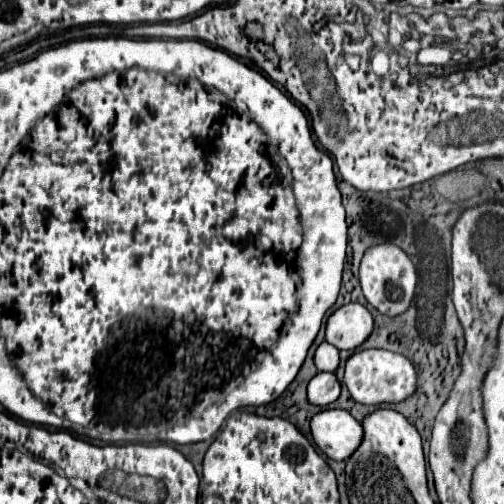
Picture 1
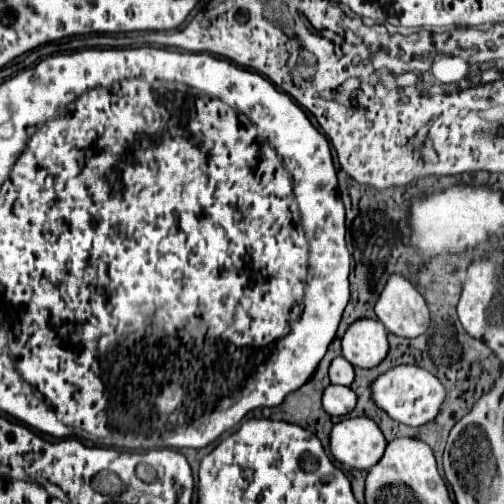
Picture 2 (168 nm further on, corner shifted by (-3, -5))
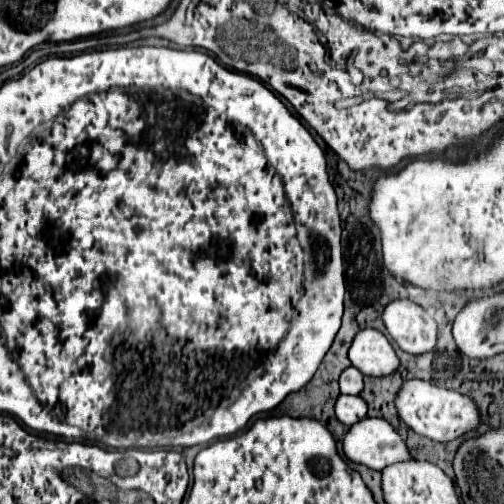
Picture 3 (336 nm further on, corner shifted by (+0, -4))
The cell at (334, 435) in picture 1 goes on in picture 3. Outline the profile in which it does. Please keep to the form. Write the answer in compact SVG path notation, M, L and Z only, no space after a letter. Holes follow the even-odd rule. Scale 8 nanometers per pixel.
M364 418L356 426L350 426L344 438L344 454L352 462L372 470L412 460L406 442L382 418Z

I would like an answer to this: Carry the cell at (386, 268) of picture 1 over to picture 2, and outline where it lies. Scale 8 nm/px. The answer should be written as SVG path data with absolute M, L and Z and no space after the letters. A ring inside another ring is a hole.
M393 273L379 293L375 315L389 333L401 337L417 337L425 333L431 321L423 295L399 273Z

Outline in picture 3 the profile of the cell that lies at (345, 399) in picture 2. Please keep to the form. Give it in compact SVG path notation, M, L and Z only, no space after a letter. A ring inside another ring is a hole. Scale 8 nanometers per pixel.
M340 396L340 400L336 402L336 416L342 424L352 426L358 420L366 418L368 406L364 404L364 400L360 396Z

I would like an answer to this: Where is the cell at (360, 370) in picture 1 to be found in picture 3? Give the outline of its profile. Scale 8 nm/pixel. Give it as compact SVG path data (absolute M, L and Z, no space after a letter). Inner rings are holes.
M408 380L396 398L396 408L404 424L408 424L416 434L426 436L434 442L452 442L456 438L466 438L466 434L476 432L480 426L480 410L470 396L446 390L432 382Z

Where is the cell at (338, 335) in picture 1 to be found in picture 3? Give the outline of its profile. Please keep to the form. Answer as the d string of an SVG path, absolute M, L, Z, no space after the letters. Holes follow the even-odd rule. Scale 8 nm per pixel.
M372 328L356 334L352 348L348 352L352 366L356 366L364 376L390 376L398 372L400 358L396 356L390 340Z

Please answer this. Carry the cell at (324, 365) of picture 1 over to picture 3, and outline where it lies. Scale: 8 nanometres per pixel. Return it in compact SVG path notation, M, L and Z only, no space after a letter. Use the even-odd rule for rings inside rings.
M354 366L346 368L346 370L342 372L342 376L340 376L340 390L342 390L342 394L358 396L358 394L362 392L362 388L364 388L364 380L362 380L362 378L364 378L362 372L356 370Z

